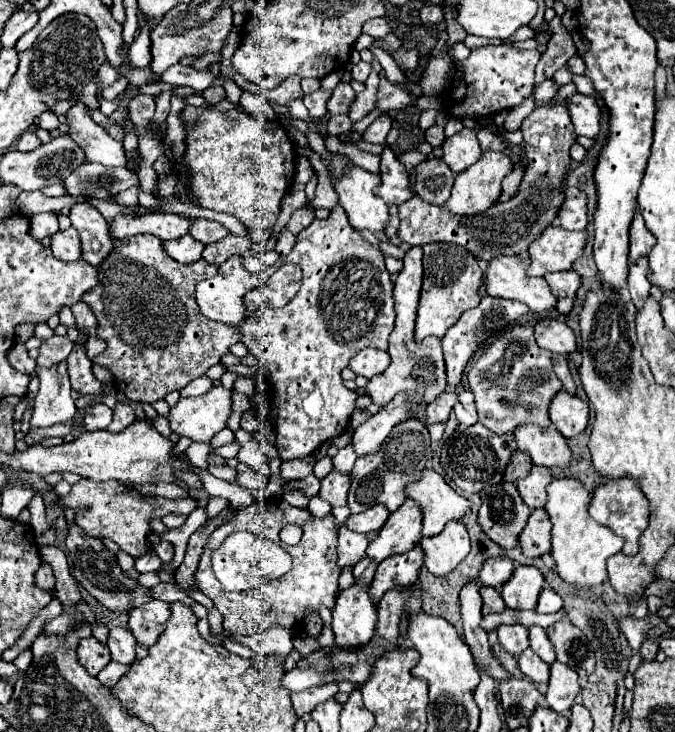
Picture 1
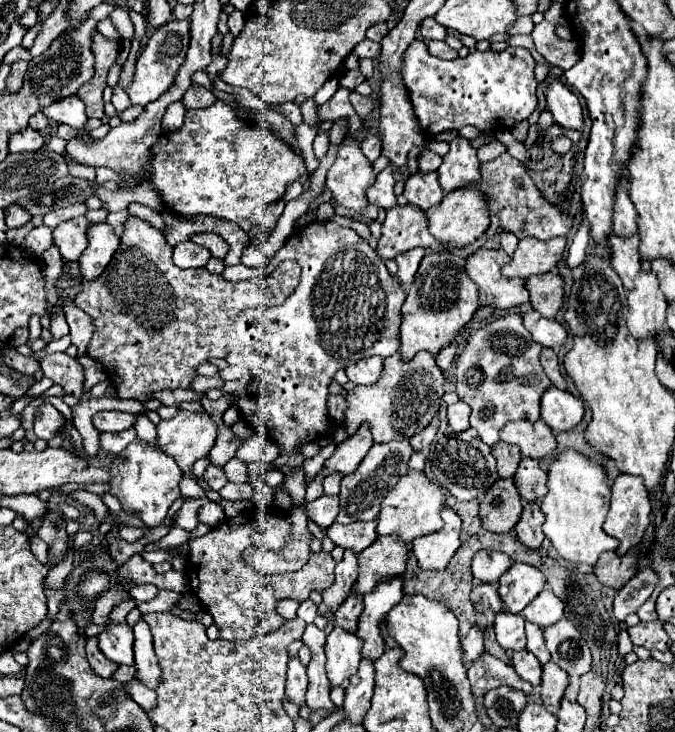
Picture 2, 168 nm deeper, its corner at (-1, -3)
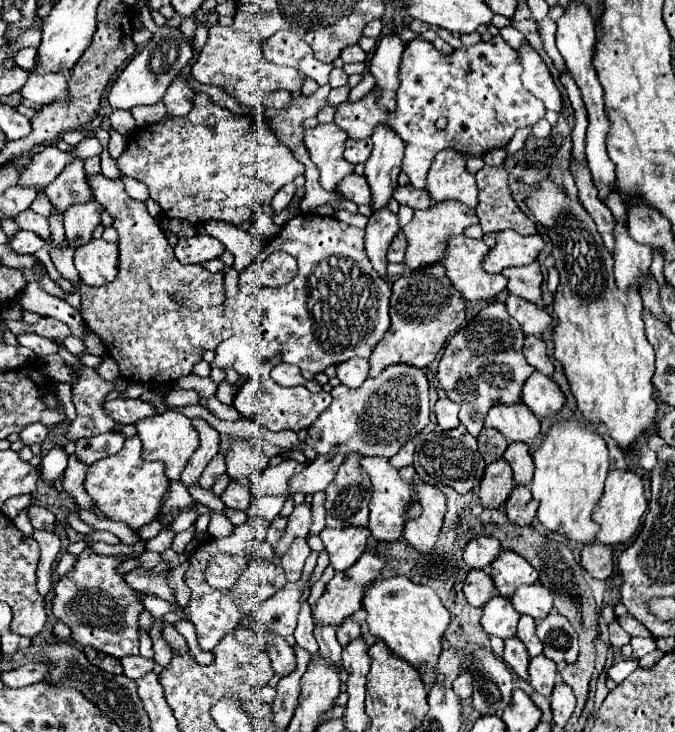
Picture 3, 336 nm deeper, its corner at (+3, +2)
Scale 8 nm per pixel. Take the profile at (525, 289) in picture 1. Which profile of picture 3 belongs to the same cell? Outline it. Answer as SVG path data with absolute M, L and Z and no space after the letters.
M451 236L447 250L441 258L441 264L445 266L445 276L449 276L455 290L463 296L463 300L489 300L497 296L501 290L505 290L505 278L501 274L487 274L481 268L481 260L489 246L483 240L471 240L467 236Z

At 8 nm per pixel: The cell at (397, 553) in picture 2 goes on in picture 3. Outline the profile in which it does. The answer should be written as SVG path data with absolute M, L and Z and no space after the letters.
M369 550L361 560L357 560L357 564L353 564L353 568L349 568L349 572L337 572L315 604L313 624L339 626L345 618L357 612L361 608L365 584L373 582L373 578L381 574L383 562L383 558Z

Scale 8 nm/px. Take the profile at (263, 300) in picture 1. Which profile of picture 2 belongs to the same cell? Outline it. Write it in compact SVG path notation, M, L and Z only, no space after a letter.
M129 217L121 245L107 269L101 277L85 281L85 289L75 297L75 305L91 315L95 323L95 335L87 347L87 355L105 367L119 399L149 401L153 393L163 389L189 389L197 377L195 369L201 363L231 353L231 327L235 317L249 307L281 305L297 289L299 275L301 265L297 261L283 261L269 277L241 283L227 283L221 275L213 275L207 269L179 269L171 261L171 245L163 233L137 217Z

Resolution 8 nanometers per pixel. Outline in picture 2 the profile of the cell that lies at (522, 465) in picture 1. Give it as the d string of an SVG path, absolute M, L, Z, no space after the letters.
M499 441L497 445L493 445L493 455L497 459L499 477L503 477L503 479L515 477L517 467L521 463L521 451L517 449L517 445L509 445L509 443Z

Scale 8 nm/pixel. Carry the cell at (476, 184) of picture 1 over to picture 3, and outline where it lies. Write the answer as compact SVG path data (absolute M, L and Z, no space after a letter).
M435 204L429 210L415 210L413 220L403 226L403 234L407 238L407 250L405 250L405 260L403 264L407 266L409 272L417 272L423 266L431 266L437 264L439 258L445 252L445 244L451 236L463 234L463 230L471 224L477 224L477 216L475 212L469 212L469 208L465 208L465 204Z

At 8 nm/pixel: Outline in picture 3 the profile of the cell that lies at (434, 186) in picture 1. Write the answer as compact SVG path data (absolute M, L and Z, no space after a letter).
M399 186L393 194L393 198L403 204L403 206L409 206L413 210L427 210L433 200L429 200L429 194L425 190L417 190L413 186Z

